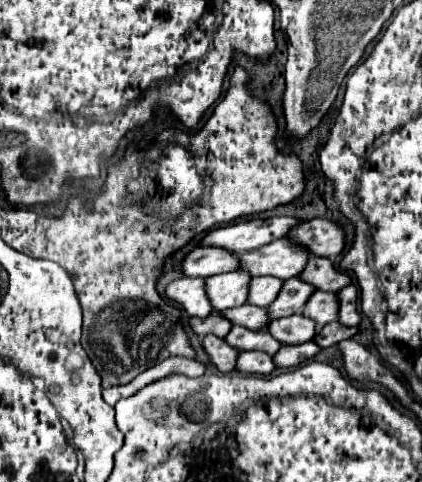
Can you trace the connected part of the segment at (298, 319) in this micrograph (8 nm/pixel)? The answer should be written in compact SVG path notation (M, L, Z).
M294 314L288 318L272 320L268 332L282 344L304 344L316 334L316 324L310 318Z

